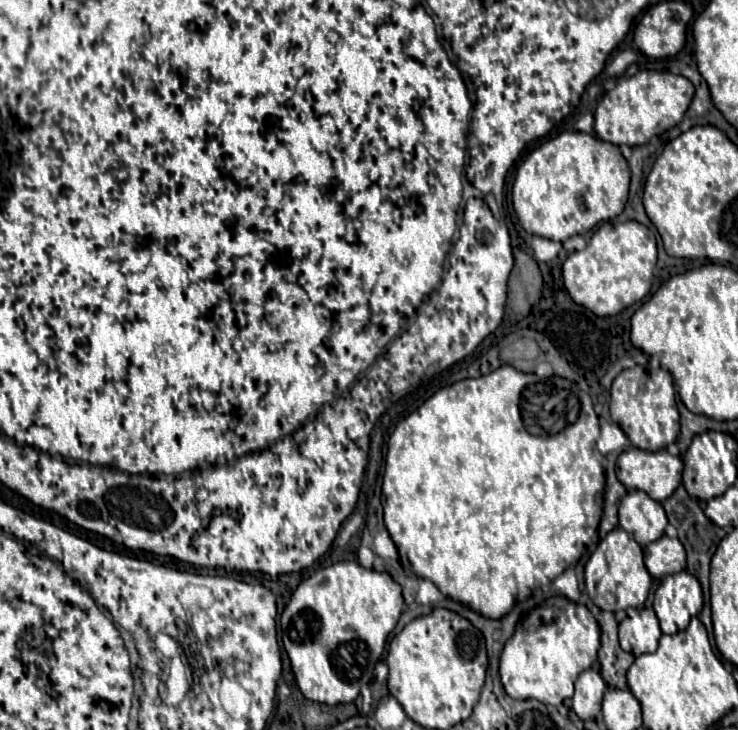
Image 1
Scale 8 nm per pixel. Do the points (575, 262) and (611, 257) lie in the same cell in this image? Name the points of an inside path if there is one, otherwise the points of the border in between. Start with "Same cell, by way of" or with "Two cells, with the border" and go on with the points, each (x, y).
Same cell, by way of (587, 253)

